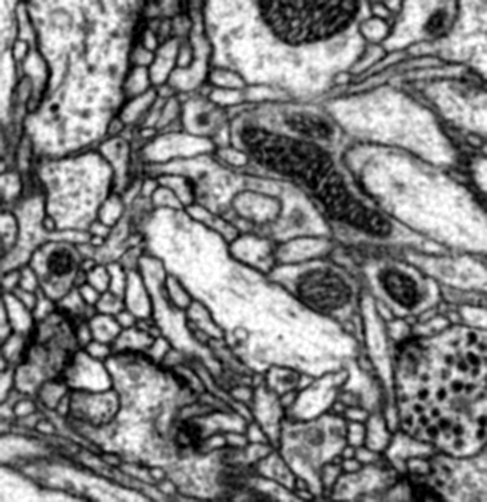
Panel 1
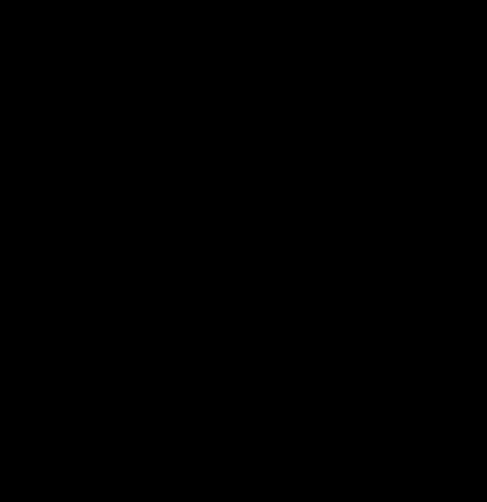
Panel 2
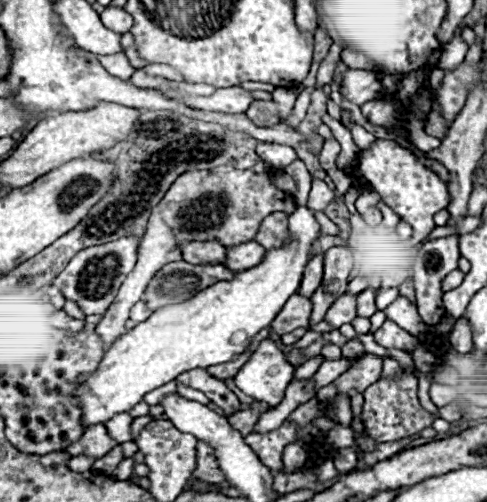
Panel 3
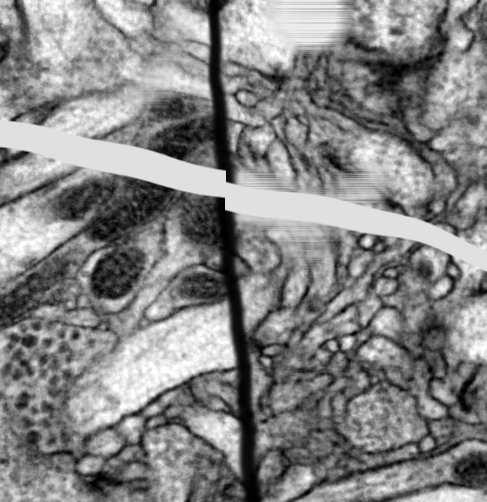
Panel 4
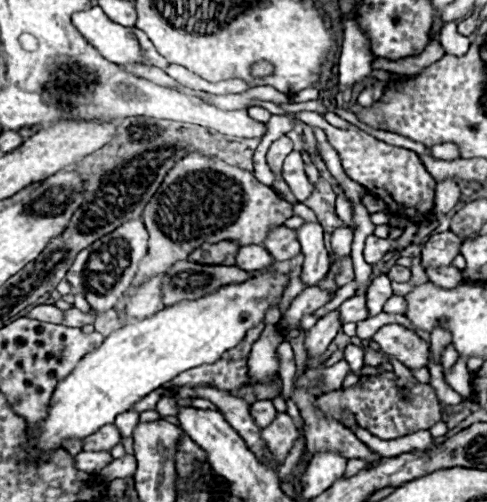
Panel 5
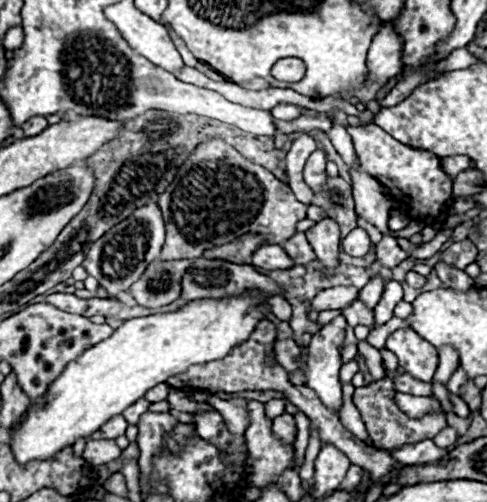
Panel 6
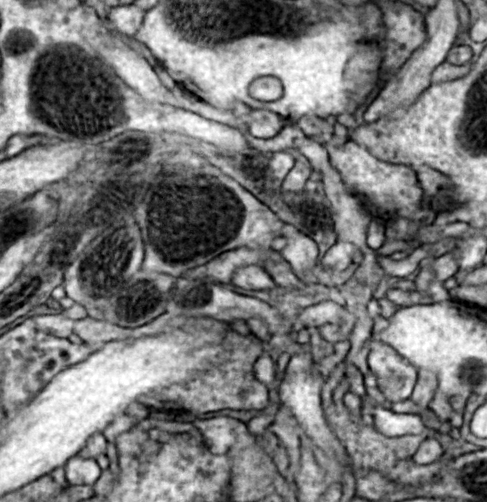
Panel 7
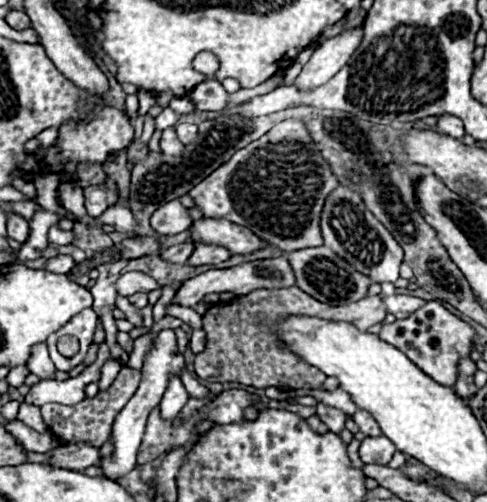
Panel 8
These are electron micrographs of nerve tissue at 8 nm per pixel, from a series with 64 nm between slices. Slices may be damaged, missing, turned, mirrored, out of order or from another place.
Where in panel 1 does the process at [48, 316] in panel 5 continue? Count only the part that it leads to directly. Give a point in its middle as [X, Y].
[478, 317]

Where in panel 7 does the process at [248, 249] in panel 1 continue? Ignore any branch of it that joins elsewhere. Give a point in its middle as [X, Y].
[252, 278]

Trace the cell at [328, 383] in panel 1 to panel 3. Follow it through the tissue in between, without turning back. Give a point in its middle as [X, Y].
[241, 465]

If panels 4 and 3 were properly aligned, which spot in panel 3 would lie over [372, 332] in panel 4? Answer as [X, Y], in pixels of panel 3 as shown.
[386, 318]

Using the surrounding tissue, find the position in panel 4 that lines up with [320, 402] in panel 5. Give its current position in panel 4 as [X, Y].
[299, 411]

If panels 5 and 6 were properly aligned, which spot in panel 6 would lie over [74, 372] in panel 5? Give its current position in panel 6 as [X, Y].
[83, 361]

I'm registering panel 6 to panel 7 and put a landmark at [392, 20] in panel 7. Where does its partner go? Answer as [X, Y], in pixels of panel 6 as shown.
[416, 3]

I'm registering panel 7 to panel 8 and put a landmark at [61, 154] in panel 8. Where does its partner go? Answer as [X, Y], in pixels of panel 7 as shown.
[409, 188]

